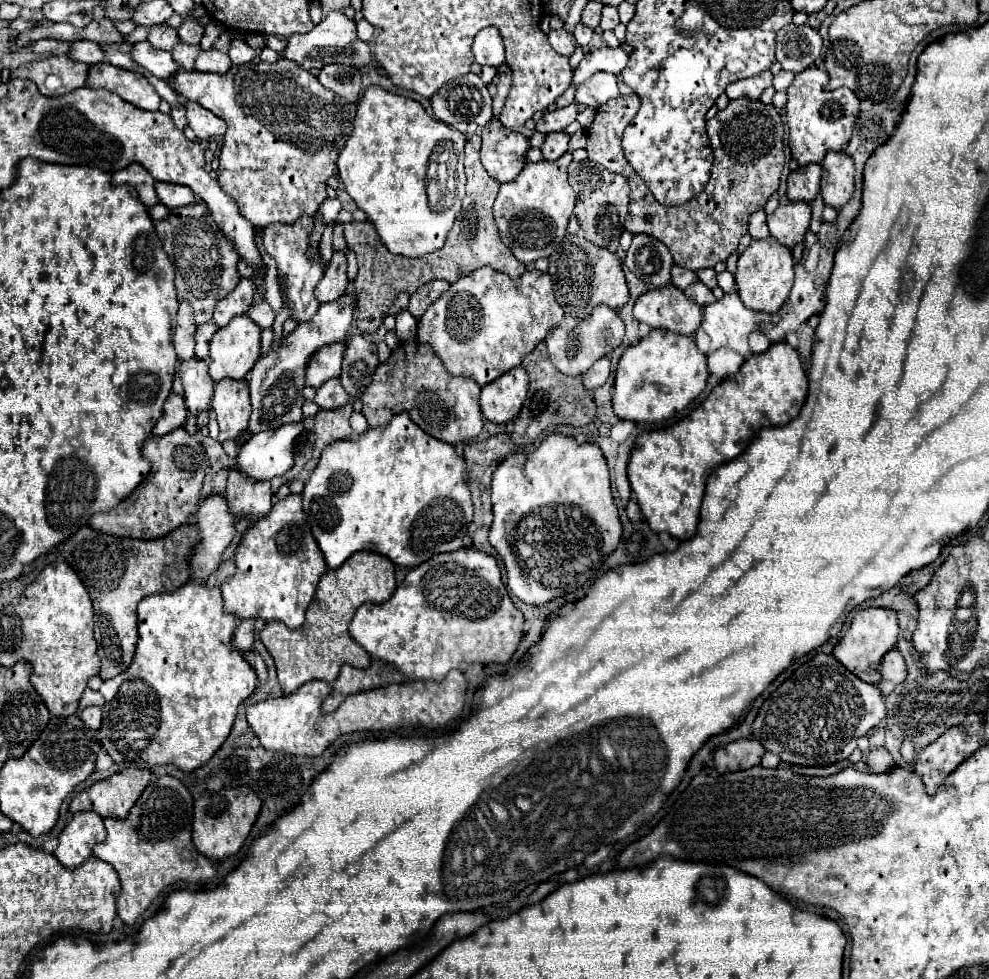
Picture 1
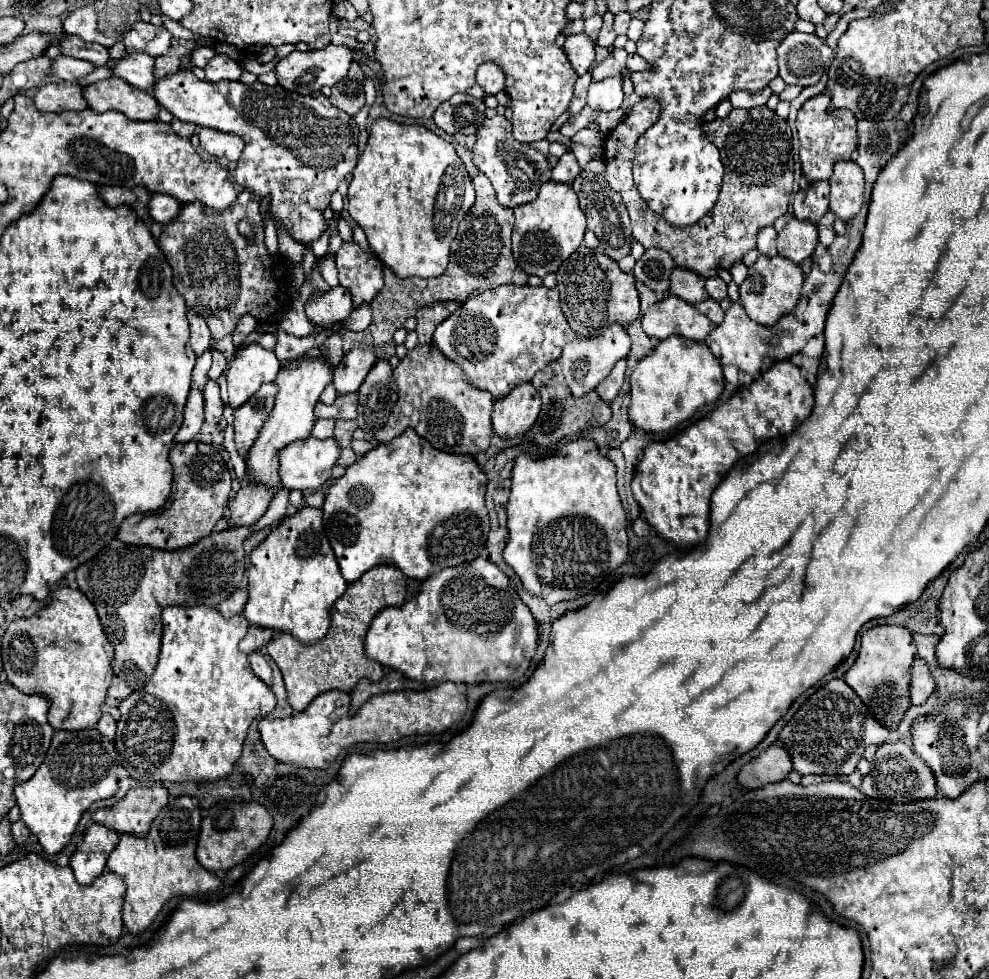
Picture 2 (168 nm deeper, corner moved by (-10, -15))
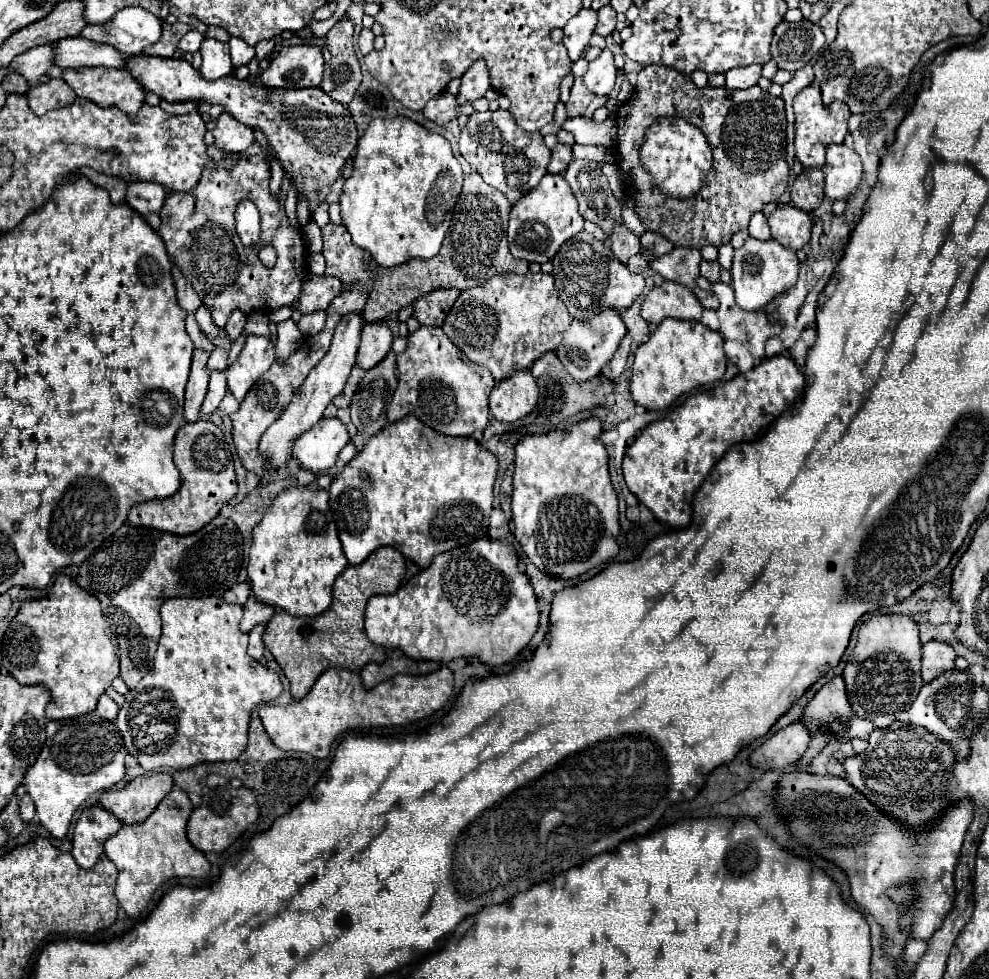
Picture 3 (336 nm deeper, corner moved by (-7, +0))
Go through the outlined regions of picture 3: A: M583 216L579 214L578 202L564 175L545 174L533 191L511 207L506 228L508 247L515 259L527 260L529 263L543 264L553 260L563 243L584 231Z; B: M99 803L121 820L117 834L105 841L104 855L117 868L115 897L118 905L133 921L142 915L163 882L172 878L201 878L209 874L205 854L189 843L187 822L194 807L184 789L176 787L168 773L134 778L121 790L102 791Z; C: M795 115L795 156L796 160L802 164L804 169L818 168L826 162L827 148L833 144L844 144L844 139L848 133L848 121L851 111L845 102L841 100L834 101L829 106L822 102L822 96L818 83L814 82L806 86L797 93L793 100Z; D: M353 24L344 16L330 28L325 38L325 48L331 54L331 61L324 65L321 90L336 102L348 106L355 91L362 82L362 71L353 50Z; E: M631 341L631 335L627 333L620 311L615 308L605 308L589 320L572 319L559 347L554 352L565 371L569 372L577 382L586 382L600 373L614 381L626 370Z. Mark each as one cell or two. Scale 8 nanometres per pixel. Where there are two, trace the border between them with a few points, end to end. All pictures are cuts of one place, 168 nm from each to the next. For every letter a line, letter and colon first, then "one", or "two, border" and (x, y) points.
A: one
B: two, border (175, 786), (143, 821), (136, 824), (122, 825)
C: one
D: one
E: two, border (627, 334), (620, 340), (614, 353), (601, 369), (602, 372)

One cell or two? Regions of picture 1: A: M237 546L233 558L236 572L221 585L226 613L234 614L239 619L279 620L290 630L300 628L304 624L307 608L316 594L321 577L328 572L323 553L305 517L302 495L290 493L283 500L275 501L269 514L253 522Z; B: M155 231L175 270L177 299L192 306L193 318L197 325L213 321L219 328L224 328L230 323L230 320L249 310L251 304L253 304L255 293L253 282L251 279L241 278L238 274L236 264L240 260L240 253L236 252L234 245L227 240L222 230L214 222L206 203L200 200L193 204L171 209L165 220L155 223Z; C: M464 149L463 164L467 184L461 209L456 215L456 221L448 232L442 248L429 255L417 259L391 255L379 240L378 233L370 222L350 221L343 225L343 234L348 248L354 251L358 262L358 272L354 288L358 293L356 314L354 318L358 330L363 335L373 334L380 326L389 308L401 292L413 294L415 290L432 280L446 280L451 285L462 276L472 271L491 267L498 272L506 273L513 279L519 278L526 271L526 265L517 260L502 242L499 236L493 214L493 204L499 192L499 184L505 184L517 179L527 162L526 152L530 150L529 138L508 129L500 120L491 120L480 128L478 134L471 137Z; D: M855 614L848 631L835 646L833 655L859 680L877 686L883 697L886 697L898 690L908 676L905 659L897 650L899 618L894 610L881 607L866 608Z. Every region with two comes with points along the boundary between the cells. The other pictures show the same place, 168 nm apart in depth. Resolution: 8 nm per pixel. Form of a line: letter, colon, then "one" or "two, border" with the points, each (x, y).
A: one
B: two, border (241, 278), (215, 305), (212, 313), (213, 320)
C: two, border (478, 133), (480, 137), (478, 155), (481, 163), (485, 171), (499, 183)
D: two, border (896, 647), (894, 646), (890, 649), (881, 659), (879, 669), (881, 680), (877, 686)

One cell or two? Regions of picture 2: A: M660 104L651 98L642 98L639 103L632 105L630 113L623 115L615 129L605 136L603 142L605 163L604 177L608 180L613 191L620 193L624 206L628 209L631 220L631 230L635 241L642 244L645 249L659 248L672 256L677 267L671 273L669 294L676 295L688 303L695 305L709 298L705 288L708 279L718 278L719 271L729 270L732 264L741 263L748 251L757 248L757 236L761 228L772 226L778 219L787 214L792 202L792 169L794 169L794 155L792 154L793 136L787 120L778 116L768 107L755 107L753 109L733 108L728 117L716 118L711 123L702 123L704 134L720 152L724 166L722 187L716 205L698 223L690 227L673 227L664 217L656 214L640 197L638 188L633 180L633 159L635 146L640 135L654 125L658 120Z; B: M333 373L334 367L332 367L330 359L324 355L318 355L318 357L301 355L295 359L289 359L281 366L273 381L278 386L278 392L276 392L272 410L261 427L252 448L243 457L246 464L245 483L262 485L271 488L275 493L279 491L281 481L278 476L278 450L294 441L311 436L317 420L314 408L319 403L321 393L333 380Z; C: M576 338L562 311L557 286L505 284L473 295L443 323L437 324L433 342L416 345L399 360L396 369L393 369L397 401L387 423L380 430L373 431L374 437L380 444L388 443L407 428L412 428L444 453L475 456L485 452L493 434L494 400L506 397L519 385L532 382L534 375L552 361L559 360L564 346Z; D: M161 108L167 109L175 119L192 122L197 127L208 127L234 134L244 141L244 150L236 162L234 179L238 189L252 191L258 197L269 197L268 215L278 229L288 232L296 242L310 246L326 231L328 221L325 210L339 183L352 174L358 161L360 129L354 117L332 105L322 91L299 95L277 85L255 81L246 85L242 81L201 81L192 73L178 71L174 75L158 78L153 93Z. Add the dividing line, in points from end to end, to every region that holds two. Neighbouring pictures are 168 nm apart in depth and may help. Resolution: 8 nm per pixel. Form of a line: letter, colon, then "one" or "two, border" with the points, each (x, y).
A: two, border (677, 266), (692, 270), (707, 279)
B: one
C: two, border (433, 342), (445, 356), (463, 371), (465, 377), (472, 384), (486, 390), (494, 399)
D: one

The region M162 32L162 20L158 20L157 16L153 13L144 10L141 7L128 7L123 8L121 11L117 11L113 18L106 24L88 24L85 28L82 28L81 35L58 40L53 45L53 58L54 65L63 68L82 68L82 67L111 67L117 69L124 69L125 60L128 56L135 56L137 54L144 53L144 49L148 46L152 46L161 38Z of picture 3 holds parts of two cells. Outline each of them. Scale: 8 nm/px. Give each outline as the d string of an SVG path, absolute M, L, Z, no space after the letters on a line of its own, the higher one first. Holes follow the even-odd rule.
M128 7L117 11L106 24L88 24L81 30L81 37L99 44L109 44L126 57L144 53L144 49L152 46L161 38L162 20L141 7Z
M80 35L58 40L53 45L54 65L63 68L111 67L124 69L127 57L109 44L86 40Z

